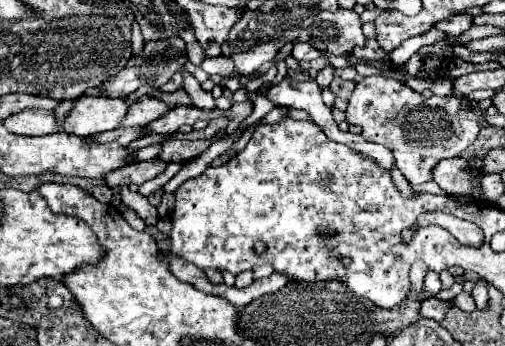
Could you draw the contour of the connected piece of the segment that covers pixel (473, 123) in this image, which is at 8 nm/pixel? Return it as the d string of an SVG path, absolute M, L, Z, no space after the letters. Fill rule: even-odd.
M368 76L356 84L348 102L346 120L362 128L364 140L384 144L392 150L396 168L412 186L432 180L432 168L444 158L460 156L480 132L476 112L466 106L466 96L452 92L446 98L424 100L420 92L382 76Z

